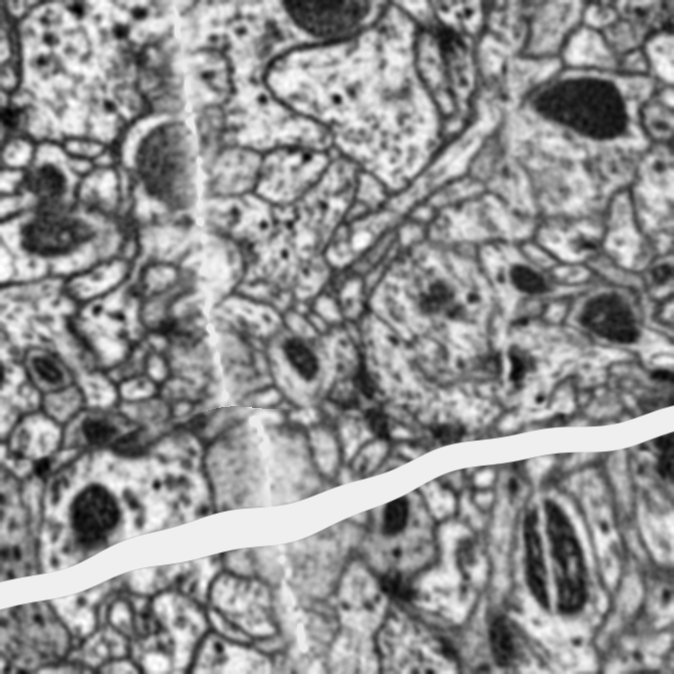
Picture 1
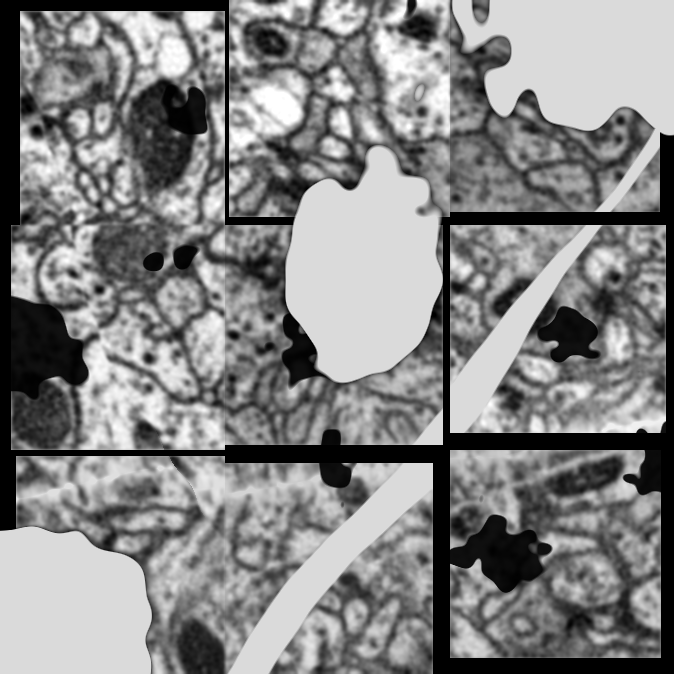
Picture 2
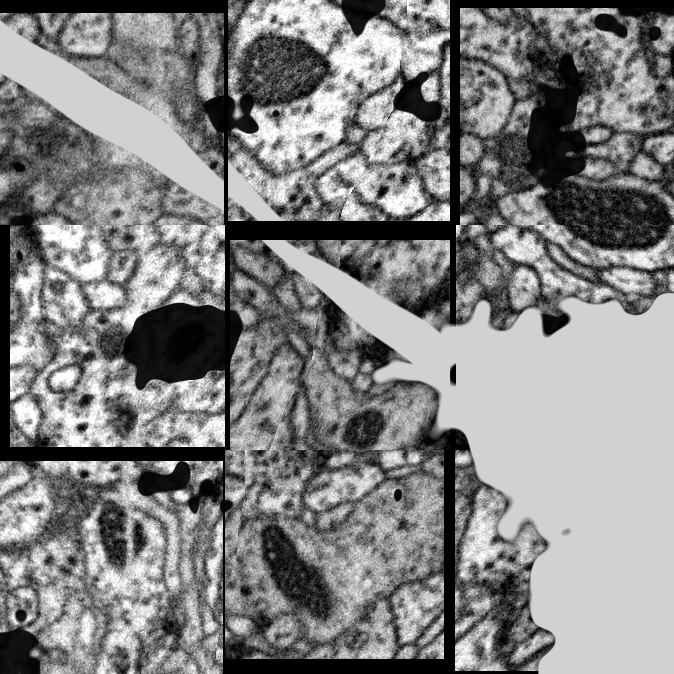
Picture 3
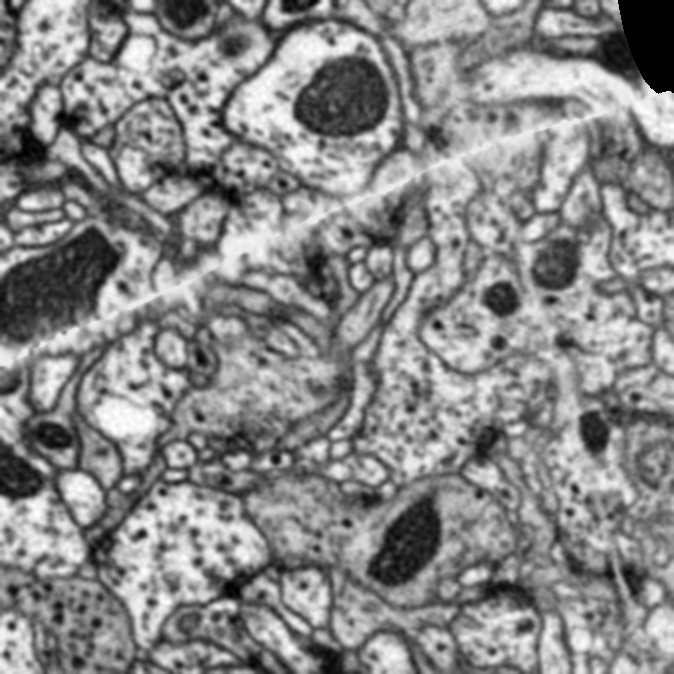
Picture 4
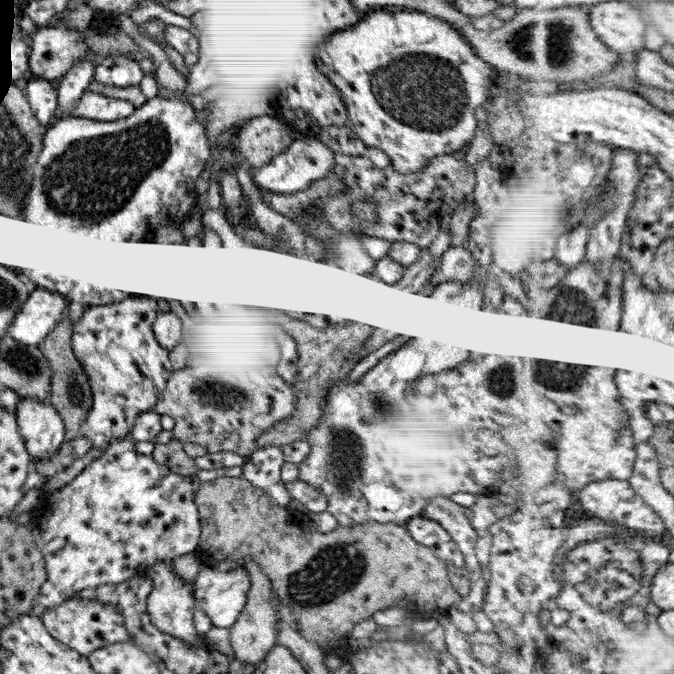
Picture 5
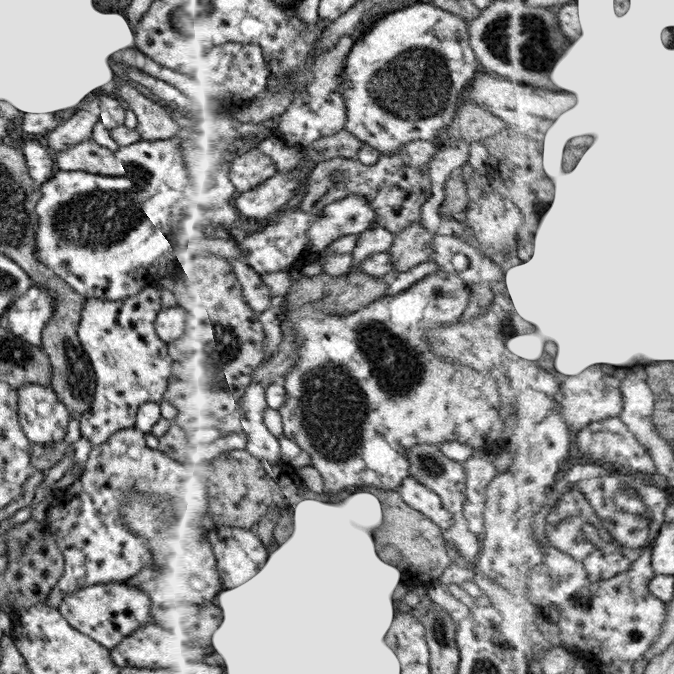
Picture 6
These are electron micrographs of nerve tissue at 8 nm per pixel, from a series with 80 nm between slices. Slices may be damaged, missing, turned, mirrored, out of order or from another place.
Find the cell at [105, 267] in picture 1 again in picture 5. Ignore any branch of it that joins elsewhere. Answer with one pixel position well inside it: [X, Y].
[37, 316]

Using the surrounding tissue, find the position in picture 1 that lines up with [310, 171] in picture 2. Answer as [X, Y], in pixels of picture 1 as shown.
[182, 348]

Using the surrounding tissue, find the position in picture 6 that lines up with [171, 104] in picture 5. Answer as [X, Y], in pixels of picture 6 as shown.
[155, 149]

